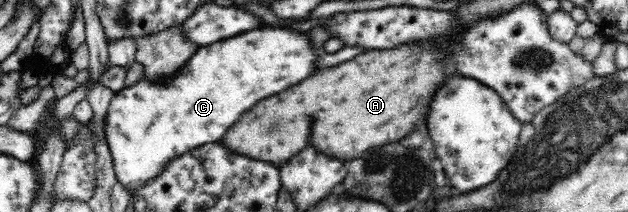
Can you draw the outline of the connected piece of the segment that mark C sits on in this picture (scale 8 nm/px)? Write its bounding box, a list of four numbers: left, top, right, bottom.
[107,26,323,188]

